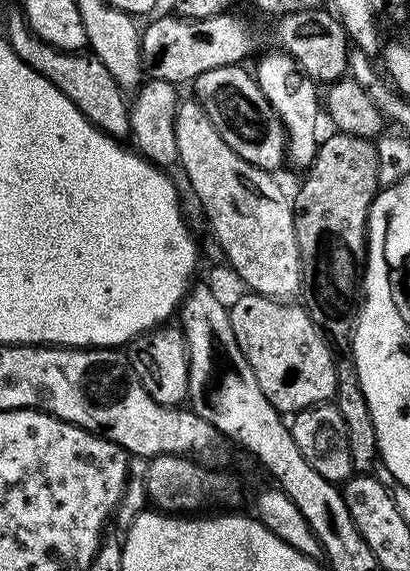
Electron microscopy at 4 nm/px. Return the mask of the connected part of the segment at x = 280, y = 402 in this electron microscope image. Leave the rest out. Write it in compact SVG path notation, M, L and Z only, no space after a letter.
M242 292L228 309L232 332L244 360L256 372L260 392L283 416L293 416L300 410L329 403L338 393L338 369L330 355L331 343L318 325L310 319L310 311L286 300L269 298L263 294Z

